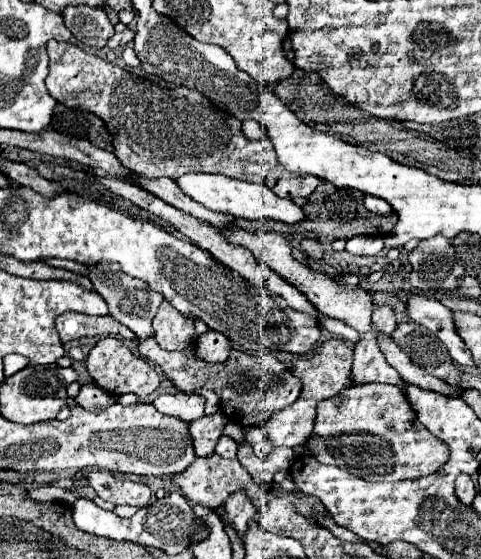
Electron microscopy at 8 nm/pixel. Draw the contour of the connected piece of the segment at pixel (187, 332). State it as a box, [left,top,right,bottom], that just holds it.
[155,300,197,350]

